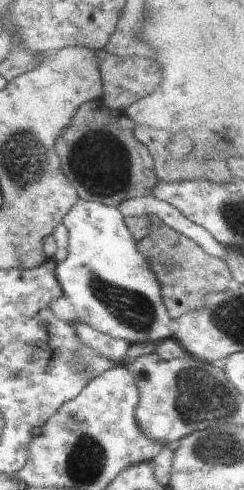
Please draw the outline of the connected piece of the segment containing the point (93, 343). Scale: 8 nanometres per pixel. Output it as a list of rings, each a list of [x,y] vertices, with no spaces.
[[[84,322],[75,324],[75,330],[76,336],[80,338],[82,344],[94,348],[96,354],[102,354],[105,358],[116,361],[117,364],[118,362],[123,363],[127,356],[127,350],[132,346],[121,336],[111,337],[92,328],[90,324],[84,324]]]

